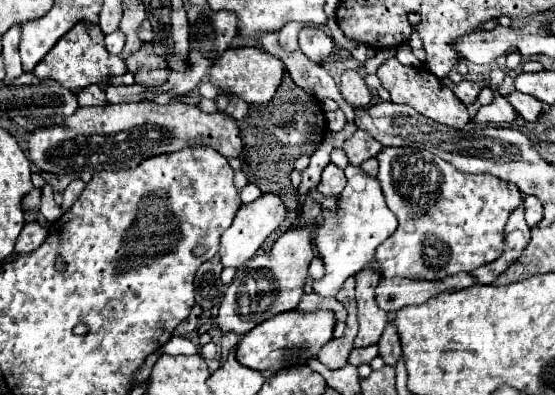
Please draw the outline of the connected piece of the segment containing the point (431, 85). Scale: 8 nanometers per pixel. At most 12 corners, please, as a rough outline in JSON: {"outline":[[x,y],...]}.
{"outline":[[397,58],[377,76],[391,102],[463,128],[465,104],[427,68]]}

